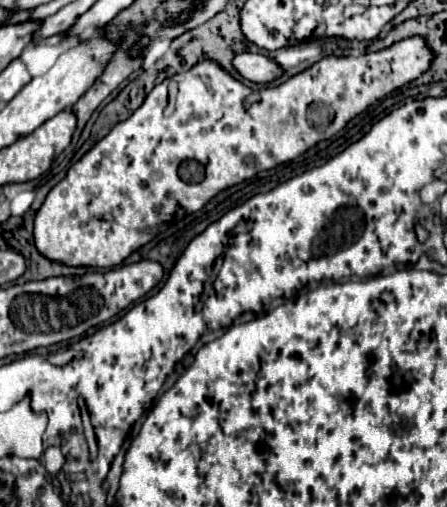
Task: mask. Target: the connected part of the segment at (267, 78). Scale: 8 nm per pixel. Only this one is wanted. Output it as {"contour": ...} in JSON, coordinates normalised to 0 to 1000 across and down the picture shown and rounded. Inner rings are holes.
{"contour":[[[544,103],[544,107],[526,110],[521,126],[539,142],[539,150],[548,150],[553,158],[575,162],[575,166],[611,162],[633,146],[633,134],[615,118],[606,118],[597,110],[584,110],[584,107]]]}

